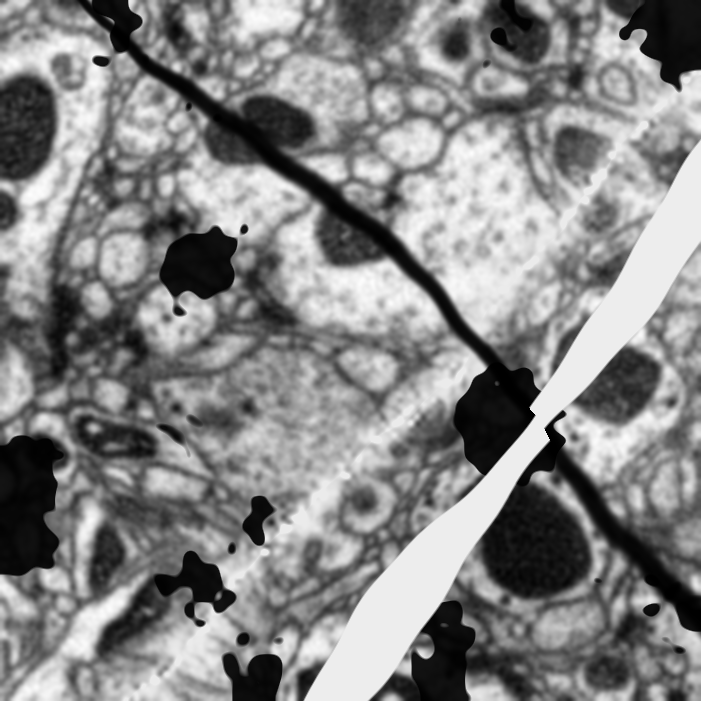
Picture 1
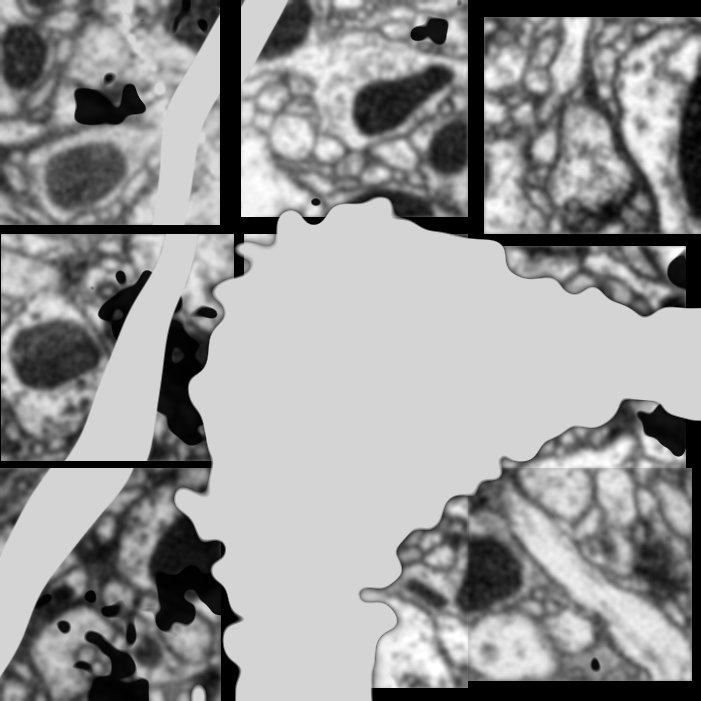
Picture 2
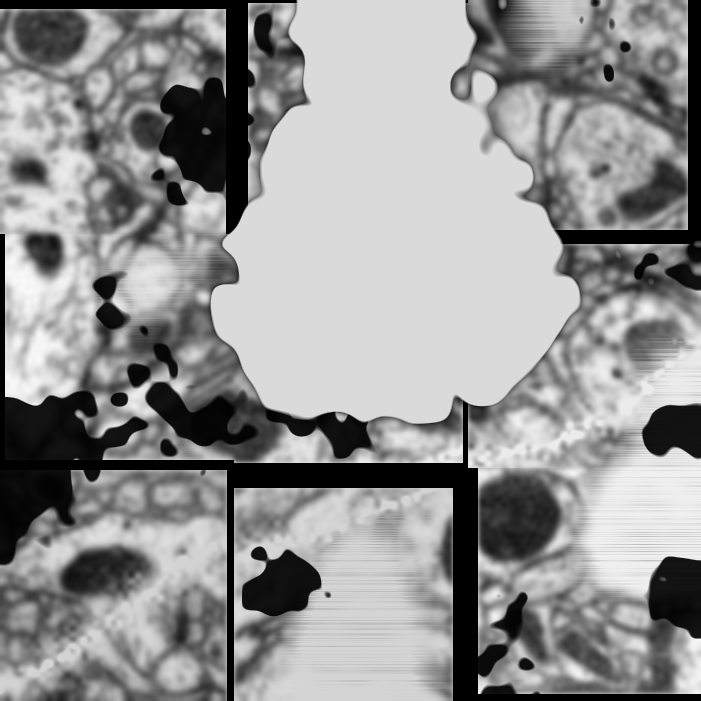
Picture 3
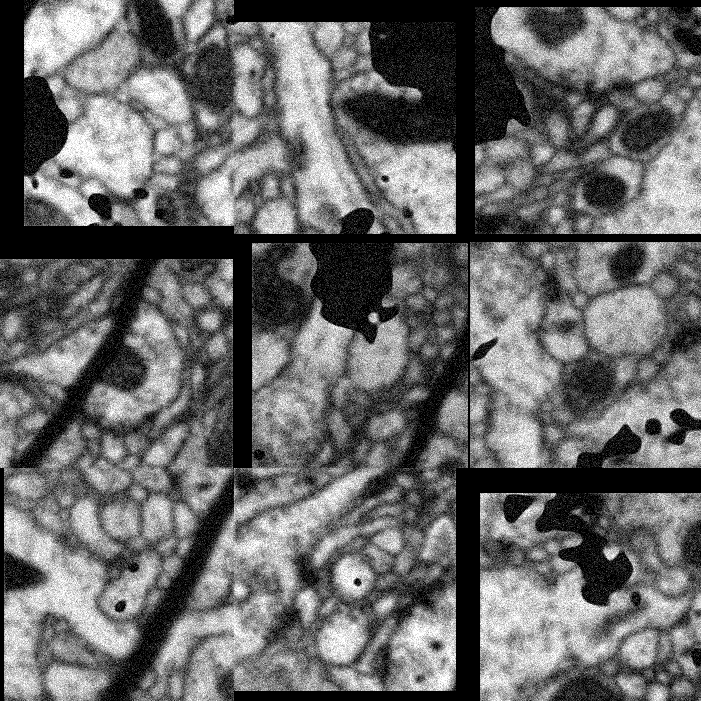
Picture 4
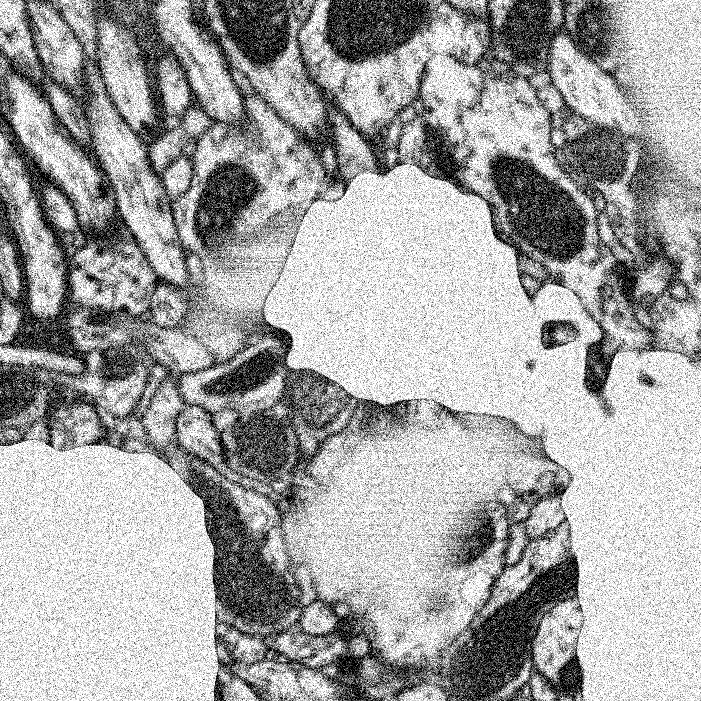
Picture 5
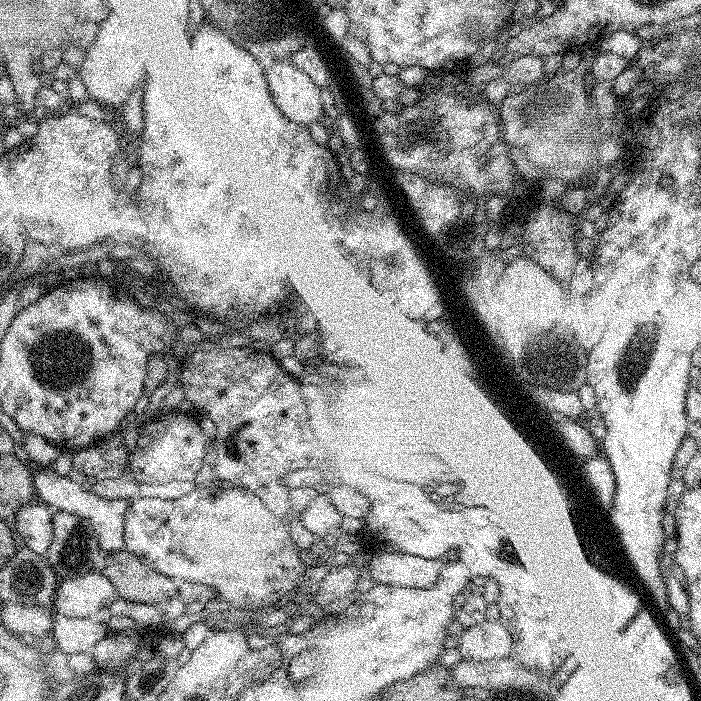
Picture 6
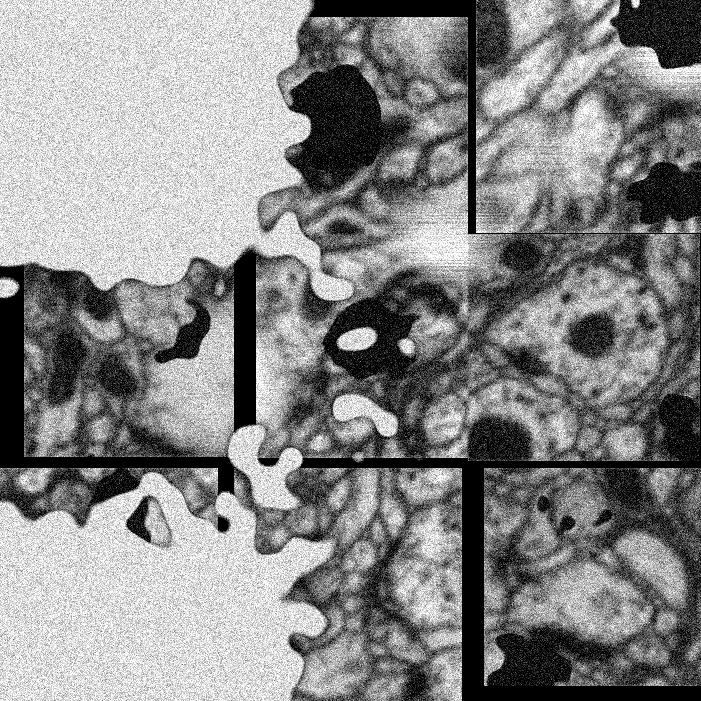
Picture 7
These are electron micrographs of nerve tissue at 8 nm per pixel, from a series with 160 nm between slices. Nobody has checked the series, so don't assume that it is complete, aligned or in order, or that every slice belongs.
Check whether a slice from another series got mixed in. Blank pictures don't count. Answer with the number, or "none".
5

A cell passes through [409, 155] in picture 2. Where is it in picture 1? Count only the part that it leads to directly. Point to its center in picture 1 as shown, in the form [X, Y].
[322, 169]

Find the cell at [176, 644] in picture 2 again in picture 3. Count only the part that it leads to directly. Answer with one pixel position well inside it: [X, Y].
[556, 576]

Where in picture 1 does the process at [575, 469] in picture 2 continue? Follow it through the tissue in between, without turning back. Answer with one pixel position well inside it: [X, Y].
[170, 484]

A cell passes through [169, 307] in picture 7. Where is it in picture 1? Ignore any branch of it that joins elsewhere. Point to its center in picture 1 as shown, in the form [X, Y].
[125, 253]

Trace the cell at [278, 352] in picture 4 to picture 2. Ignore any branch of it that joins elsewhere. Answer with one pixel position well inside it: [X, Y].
[295, 138]

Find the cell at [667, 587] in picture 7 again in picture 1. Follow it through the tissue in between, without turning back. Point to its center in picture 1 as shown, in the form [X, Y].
[645, 595]

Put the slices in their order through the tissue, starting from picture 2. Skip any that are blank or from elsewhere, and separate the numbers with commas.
2, 1, 3, 6, 4, 7

